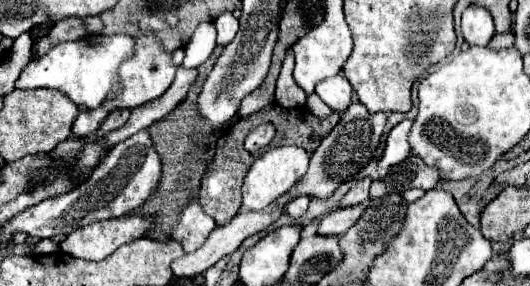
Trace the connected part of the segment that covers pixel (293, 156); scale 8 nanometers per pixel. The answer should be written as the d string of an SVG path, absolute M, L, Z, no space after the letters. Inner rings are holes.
M279 146L267 150L263 156L259 156L245 180L243 180L243 210L263 210L271 202L275 202L281 194L285 194L305 172L309 166L309 154L299 146Z

